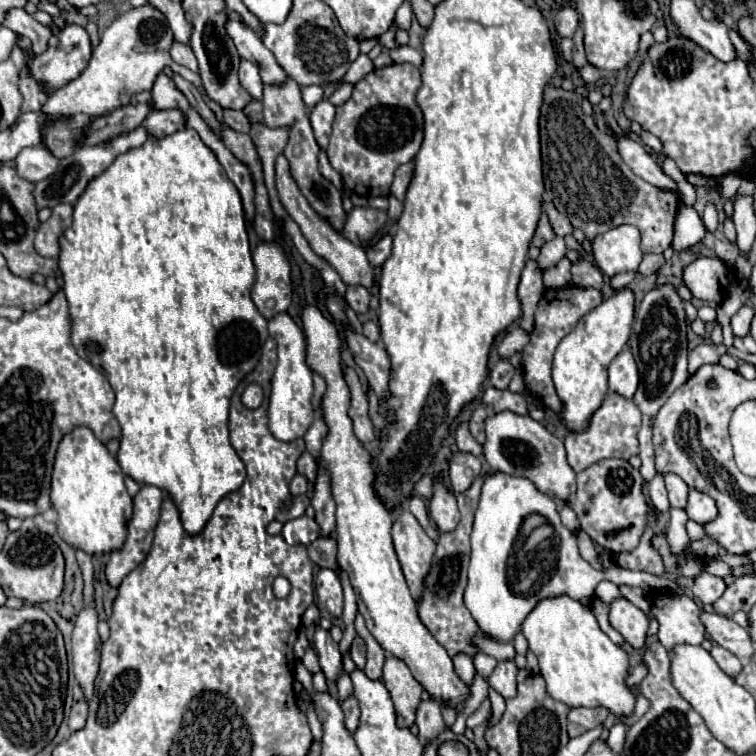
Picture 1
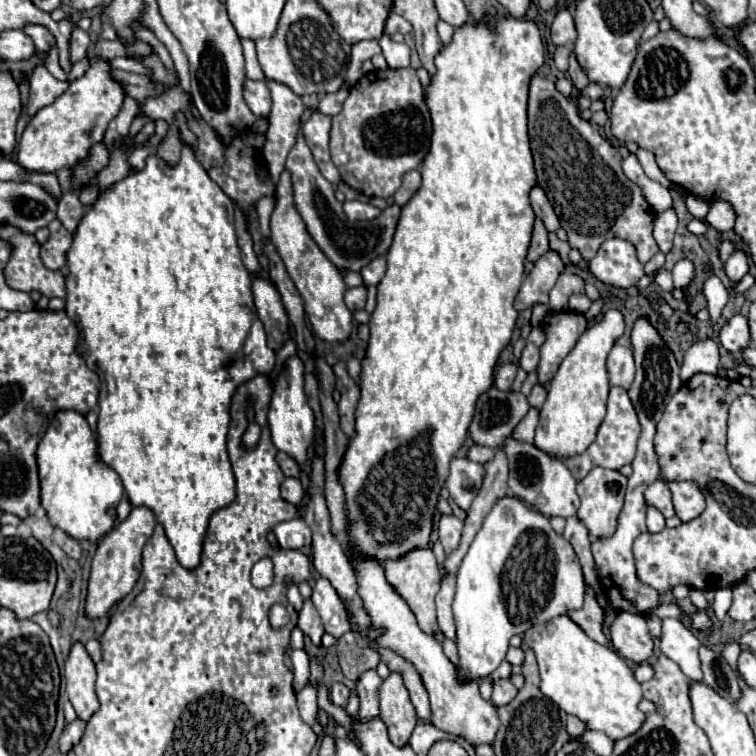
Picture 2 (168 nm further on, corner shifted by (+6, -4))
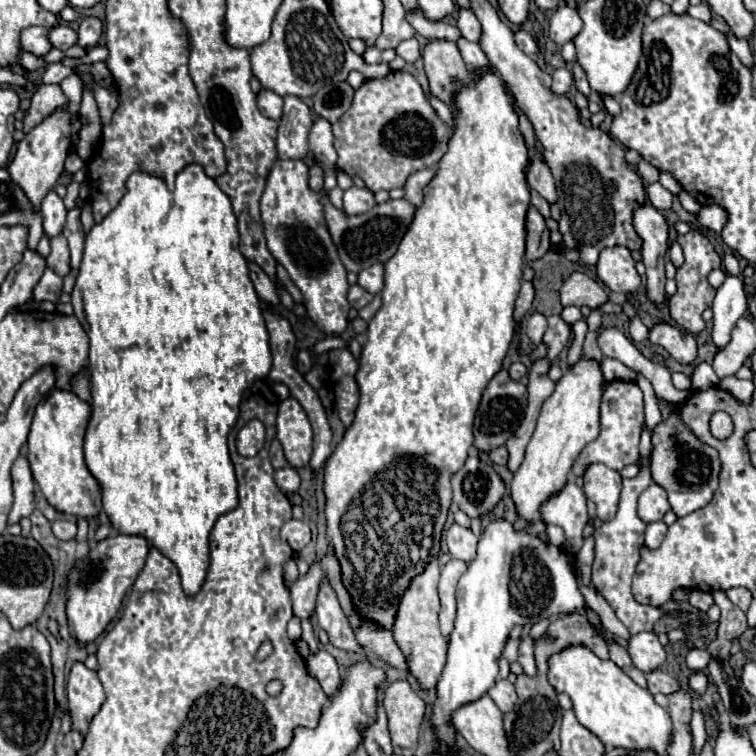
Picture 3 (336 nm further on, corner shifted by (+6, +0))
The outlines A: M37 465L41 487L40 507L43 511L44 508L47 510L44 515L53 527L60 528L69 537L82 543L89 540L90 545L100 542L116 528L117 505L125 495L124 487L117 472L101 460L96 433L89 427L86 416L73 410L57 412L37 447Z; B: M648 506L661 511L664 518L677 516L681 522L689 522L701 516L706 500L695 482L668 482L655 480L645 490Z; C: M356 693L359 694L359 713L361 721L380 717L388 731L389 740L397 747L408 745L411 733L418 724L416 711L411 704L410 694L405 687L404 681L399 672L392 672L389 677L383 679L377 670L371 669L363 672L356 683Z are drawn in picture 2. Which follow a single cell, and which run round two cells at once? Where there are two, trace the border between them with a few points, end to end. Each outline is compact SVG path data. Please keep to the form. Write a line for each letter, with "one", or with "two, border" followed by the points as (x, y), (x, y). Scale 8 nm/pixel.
A: one
B: two, border (666, 481), (666, 485), (670, 489), (672, 506), (676, 515)
C: two, border (384, 679), (377, 690), (380, 716)

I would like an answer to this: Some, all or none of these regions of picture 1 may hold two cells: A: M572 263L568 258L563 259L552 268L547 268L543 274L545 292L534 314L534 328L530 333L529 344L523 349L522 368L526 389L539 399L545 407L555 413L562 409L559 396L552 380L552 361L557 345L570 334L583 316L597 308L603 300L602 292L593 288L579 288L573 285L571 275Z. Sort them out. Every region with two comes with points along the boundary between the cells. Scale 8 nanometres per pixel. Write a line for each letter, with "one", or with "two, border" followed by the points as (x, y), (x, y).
A: two, border (572, 285), (560, 289), (545, 289)

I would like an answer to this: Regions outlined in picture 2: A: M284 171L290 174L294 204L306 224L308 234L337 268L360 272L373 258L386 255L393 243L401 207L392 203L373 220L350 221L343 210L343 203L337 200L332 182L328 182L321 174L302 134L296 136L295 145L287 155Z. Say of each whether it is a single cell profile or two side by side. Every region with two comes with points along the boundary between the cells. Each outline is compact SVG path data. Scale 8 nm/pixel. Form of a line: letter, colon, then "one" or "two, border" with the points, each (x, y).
A: one

